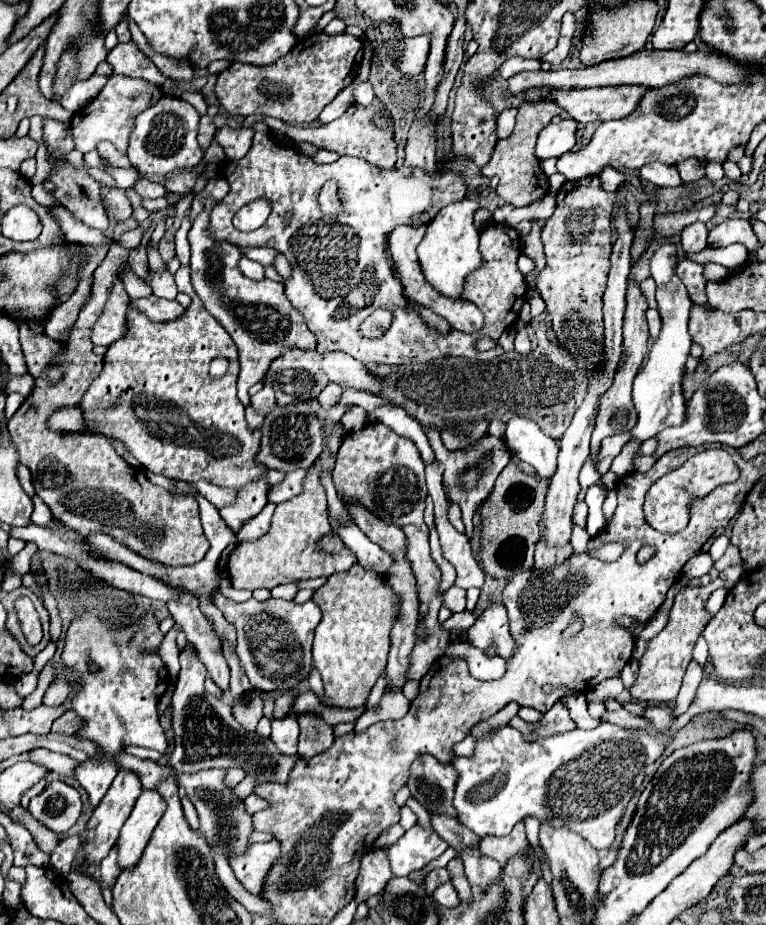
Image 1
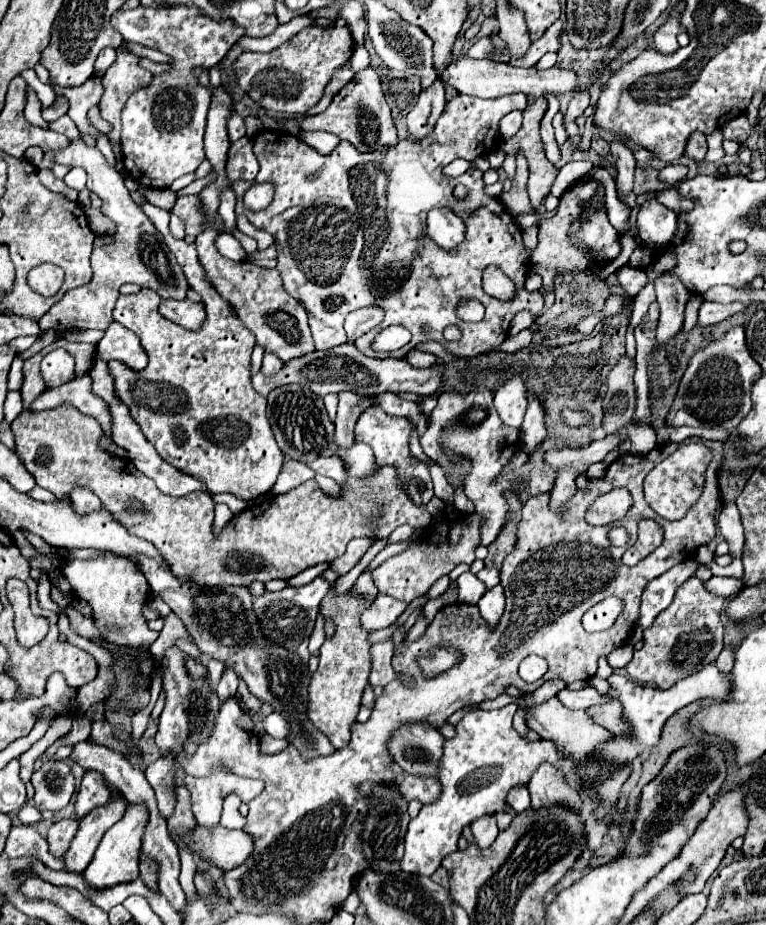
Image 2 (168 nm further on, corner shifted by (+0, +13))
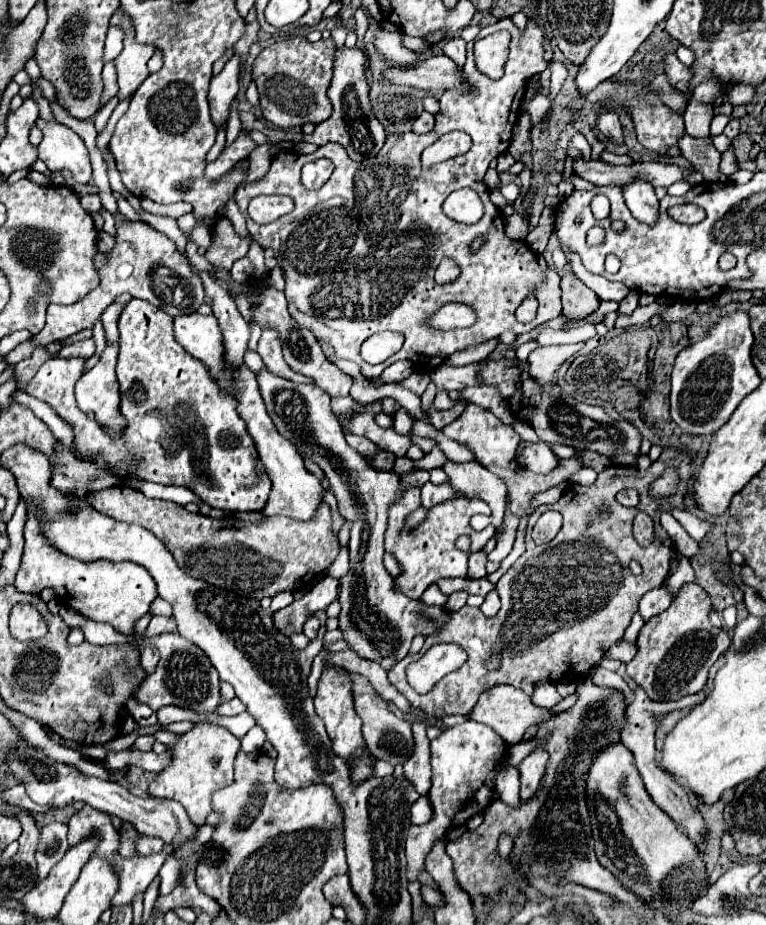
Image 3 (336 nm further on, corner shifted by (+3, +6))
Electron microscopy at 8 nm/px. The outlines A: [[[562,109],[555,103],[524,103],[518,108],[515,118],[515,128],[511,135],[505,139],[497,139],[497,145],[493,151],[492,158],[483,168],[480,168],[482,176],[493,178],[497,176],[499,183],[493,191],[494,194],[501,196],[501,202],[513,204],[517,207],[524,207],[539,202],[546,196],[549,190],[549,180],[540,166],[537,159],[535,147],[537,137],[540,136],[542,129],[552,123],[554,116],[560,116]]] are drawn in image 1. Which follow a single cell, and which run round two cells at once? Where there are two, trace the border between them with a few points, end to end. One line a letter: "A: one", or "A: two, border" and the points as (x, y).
A: one

